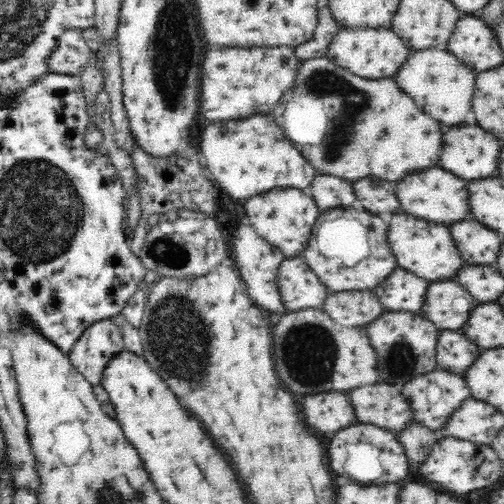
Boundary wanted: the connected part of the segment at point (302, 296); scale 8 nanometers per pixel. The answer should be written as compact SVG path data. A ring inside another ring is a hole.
M302 256L284 260L279 271L279 286L287 313L321 308L330 294Z

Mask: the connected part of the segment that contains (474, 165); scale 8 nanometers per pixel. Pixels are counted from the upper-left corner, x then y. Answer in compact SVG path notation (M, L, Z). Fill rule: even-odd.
M475 122L460 123L458 126L450 126L448 132L444 132L444 146L438 166L467 181L494 177L497 175L502 148L501 139Z

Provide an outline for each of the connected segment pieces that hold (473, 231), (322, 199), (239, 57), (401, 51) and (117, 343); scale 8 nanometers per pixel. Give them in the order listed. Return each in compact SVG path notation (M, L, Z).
M470 218L450 224L451 235L460 255L468 264L494 264L500 254L503 236L498 236L495 230Z
M316 174L305 191L321 210L358 205L353 182L339 176Z
M259 46L232 47L212 50L202 60L202 86L200 86L200 112L210 120L234 120L244 116L256 115L259 112L272 112L282 93L292 86L299 67L300 60L296 56L295 47L289 46Z
M341 27L333 36L326 56L350 73L368 79L393 76L411 55L410 45L391 27Z
M106 317L84 329L68 357L84 378L95 385L100 382L108 362L122 350L127 350L124 327L114 323L112 317Z

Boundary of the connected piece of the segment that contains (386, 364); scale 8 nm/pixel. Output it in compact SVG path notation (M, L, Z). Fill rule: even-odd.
M386 310L366 327L372 345L379 352L379 382L396 385L402 390L409 380L438 368L436 352L442 330L420 311Z

